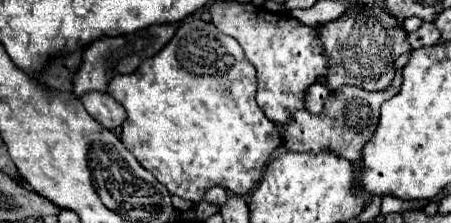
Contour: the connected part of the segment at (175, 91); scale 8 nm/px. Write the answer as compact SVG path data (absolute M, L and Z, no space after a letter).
M189 17L181 23L173 39L153 59L147 59L133 75L117 75L109 83L109 95L127 111L127 123L121 131L121 143L133 157L161 181L171 195L199 203L207 189L219 185L231 195L243 197L253 191L263 177L273 151L281 145L281 133L255 101L257 75L255 67L243 55L241 45L217 31L213 23Z

